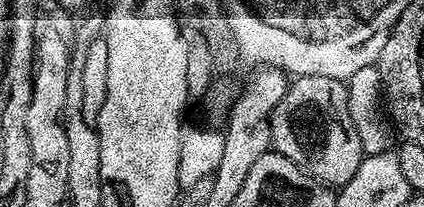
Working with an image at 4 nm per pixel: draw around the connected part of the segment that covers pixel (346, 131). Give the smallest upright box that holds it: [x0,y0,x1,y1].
[269,76,363,190]

